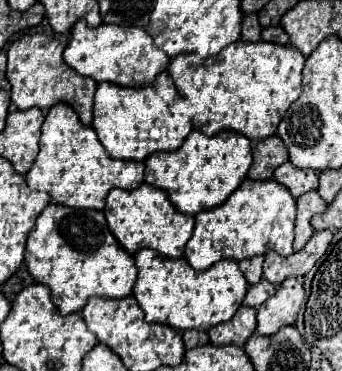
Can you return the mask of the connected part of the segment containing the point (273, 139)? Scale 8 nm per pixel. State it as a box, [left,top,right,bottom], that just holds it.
[248,136,288,180]

